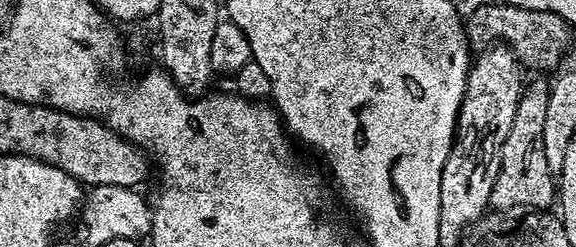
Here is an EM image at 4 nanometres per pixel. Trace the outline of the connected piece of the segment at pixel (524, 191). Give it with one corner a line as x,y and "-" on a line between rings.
534,76
522,91
522,99
516,108
516,120
500,156
500,172
496,184
492,184
490,206
498,212
514,212
525,208
530,212
542,212
556,202
556,174
549,170
544,154
544,120
548,110
551,83

